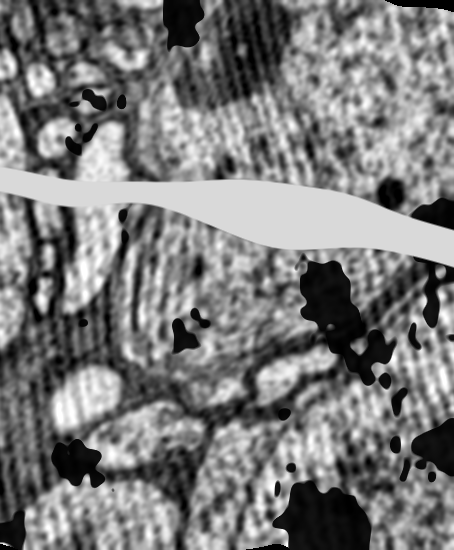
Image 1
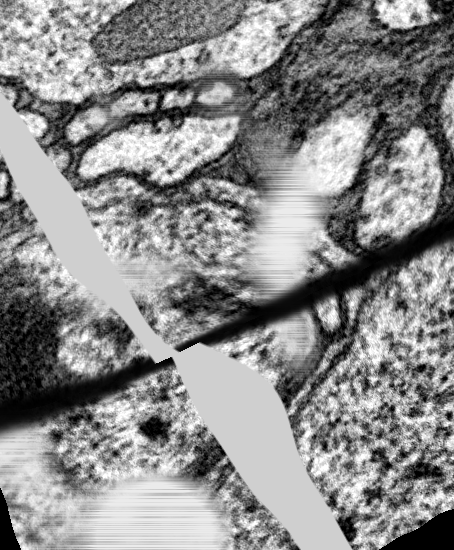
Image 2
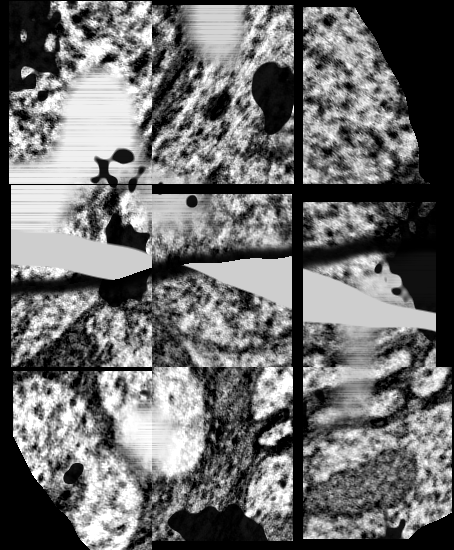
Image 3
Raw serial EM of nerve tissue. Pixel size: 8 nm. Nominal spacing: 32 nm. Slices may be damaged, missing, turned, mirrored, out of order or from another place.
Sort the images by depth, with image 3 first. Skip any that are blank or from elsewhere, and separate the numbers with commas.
3, 1, 2

